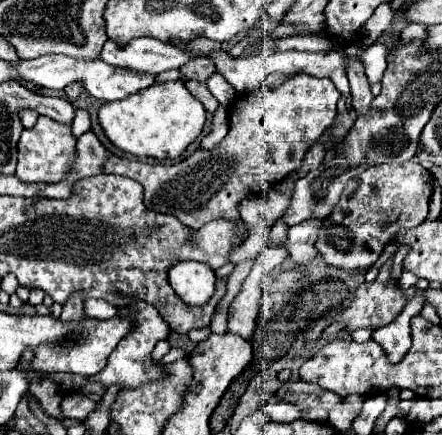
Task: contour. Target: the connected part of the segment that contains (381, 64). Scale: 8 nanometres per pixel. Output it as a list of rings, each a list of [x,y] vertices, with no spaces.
[[[351,43],[345,47],[348,57],[351,55],[363,59],[365,75],[369,79],[369,85],[381,81],[381,75],[387,67],[387,51],[389,49],[381,43],[373,43],[369,49],[365,50],[358,43]]]

